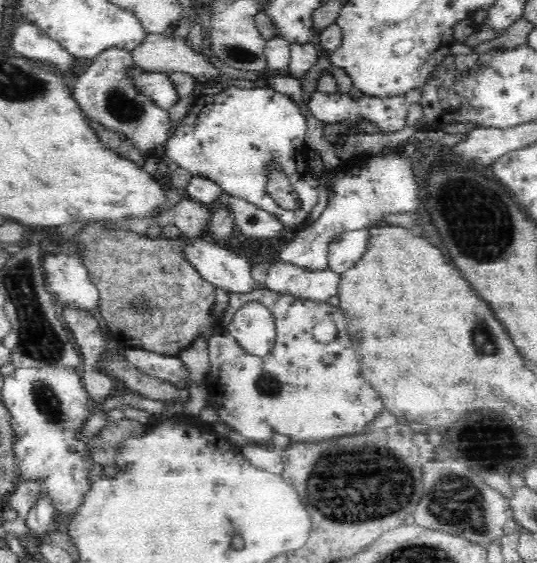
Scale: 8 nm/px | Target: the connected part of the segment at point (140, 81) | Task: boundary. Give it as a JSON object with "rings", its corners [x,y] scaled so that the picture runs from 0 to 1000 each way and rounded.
{"rings":[[[268,126],[246,135],[246,144],[257,167],[264,165],[305,195],[317,195],[337,176],[313,130]]]}

